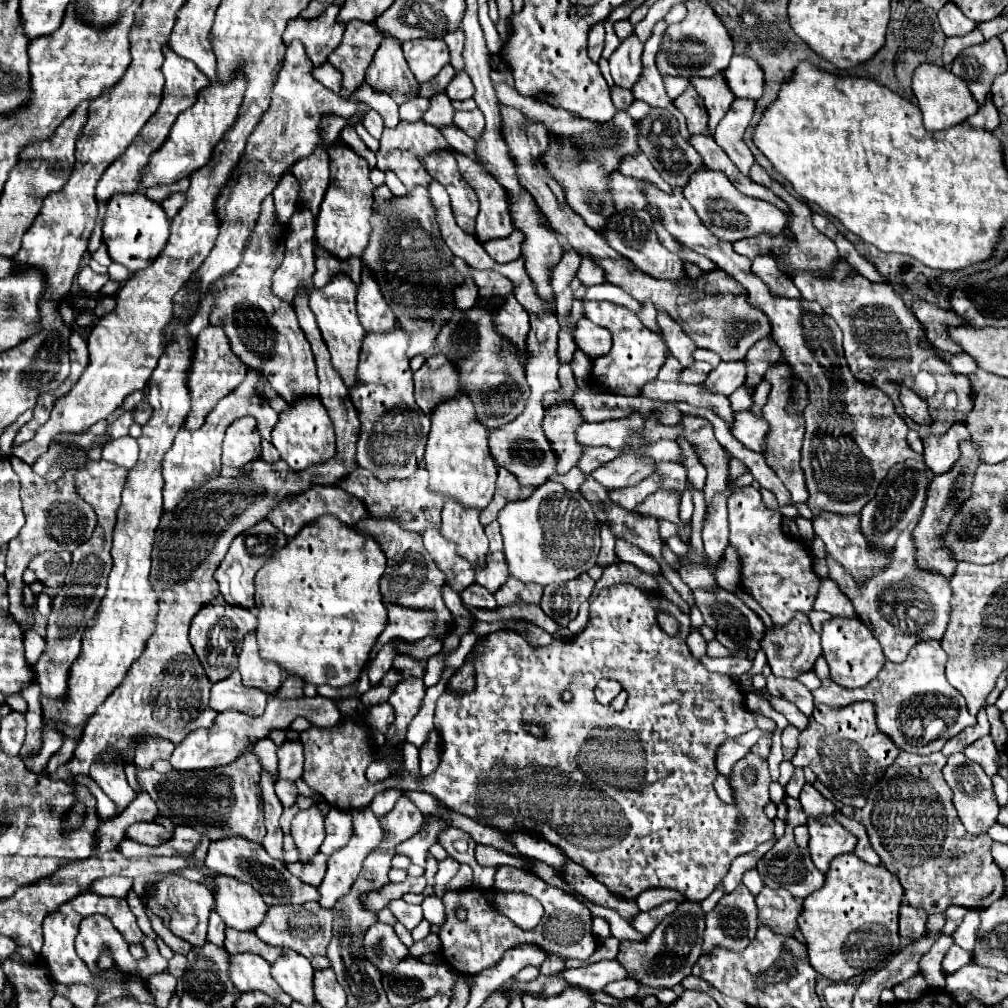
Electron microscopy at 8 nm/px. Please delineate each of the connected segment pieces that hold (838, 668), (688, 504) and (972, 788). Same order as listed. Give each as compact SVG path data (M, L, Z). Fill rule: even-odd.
M848 618L848 622L826 626L826 630L822 630L822 656L828 660L830 678L846 688L866 686L872 678L876 678L876 674L882 670L886 662L880 642L874 638L868 626L864 626L858 618L856 620ZM828 628L838 628L838 630L828 630Z
M684 490L684 492L682 492L682 504L680 504L680 520L682 520L682 522L690 522L692 510L694 510L692 492L690 492L690 490Z
M962 752L952 754L948 758L948 764L942 770L944 780L948 782L948 786L954 790L954 806L958 810L958 816L964 824L964 828L970 834L987 833L988 829L996 822L998 816L998 804L996 804L996 796L992 792L992 782L986 776L984 770L980 770L980 766L976 766L976 762L968 760Z

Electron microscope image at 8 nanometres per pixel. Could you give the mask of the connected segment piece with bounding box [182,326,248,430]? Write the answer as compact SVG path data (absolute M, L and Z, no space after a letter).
M206 328L198 334L196 344L194 344L194 352L192 352L192 362L190 368L186 372L188 376L188 390L190 390L190 398L192 398L192 410L184 422L184 430L198 430L204 424L204 418L208 416L208 412L216 406L216 402L220 398L224 398L226 394L230 394L242 380L246 374L248 366L244 366L230 350L228 338L220 328Z

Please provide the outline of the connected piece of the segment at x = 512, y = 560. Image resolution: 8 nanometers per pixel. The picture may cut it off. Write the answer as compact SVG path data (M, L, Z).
M538 488L530 498L508 502L498 514L504 538L504 554L510 574L522 582L538 582L542 586L562 584L588 572L600 554L600 526L590 502L586 512L558 512L542 508L542 498L548 498L544 488Z

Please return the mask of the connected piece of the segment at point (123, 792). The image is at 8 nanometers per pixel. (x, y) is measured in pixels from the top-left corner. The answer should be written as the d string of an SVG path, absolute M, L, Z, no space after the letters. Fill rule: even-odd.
M110 752L104 754L104 760L98 760L92 766L88 776L118 804L118 808L122 812L122 808L128 806L136 798L136 792L130 788L124 770L120 770L118 766L106 764L106 762L112 762L112 760L114 760L114 756Z

